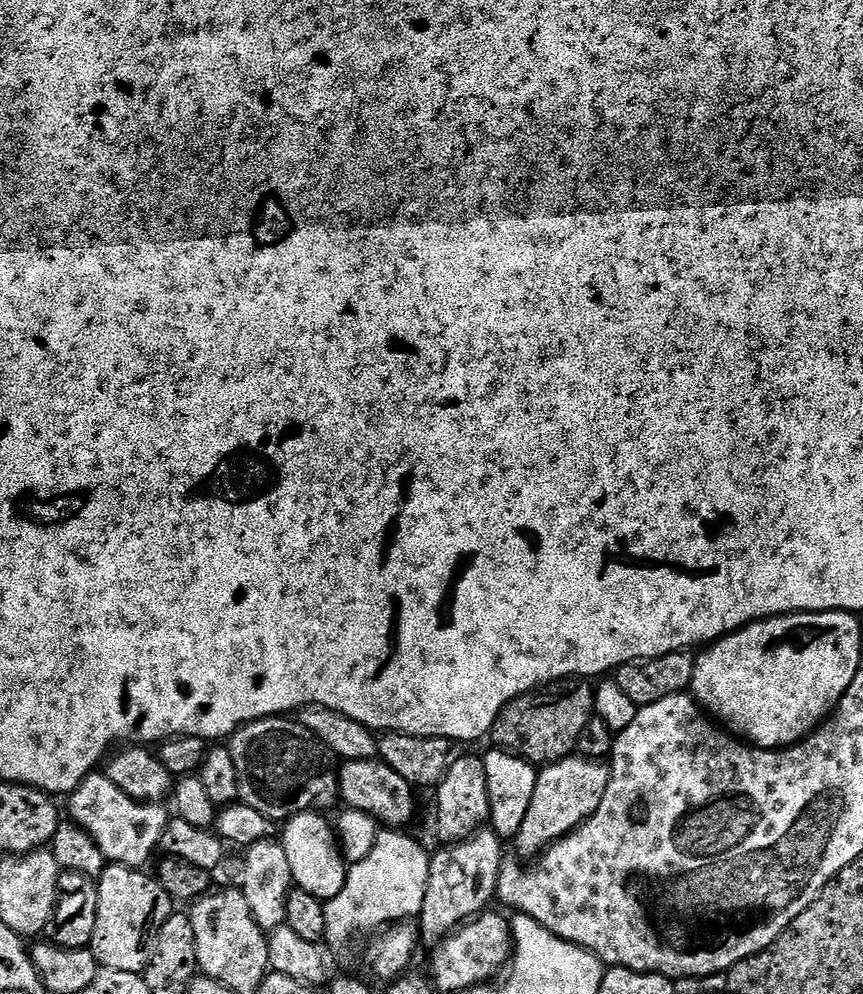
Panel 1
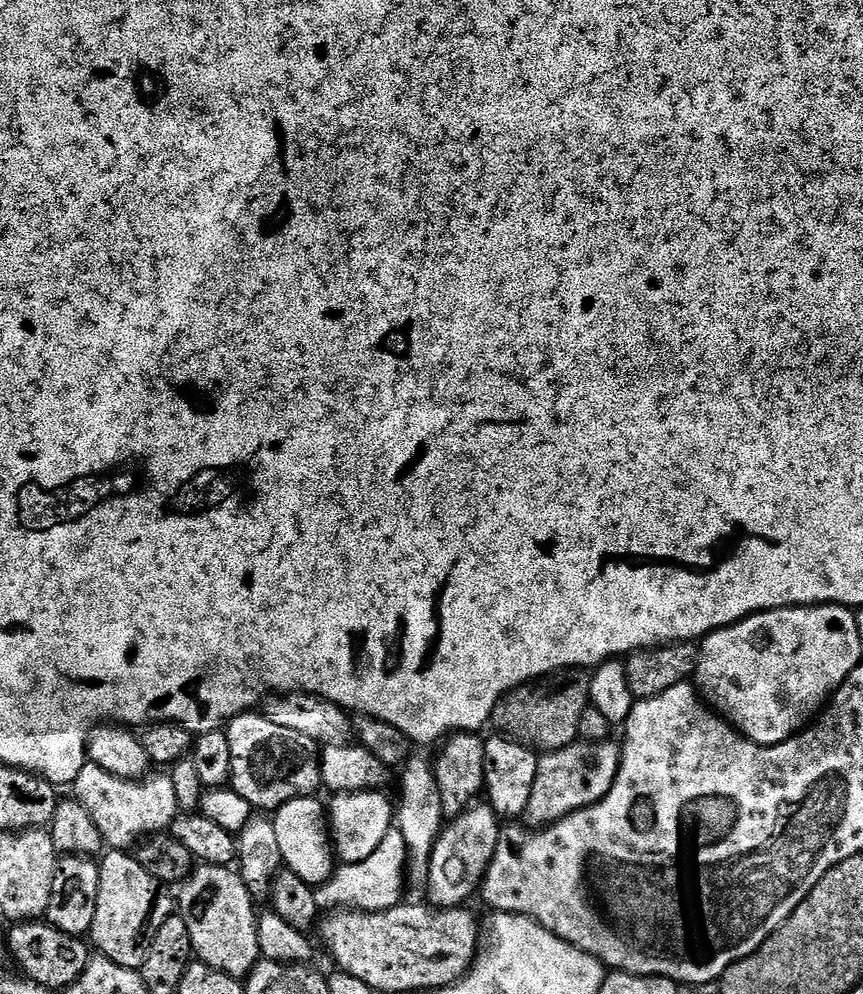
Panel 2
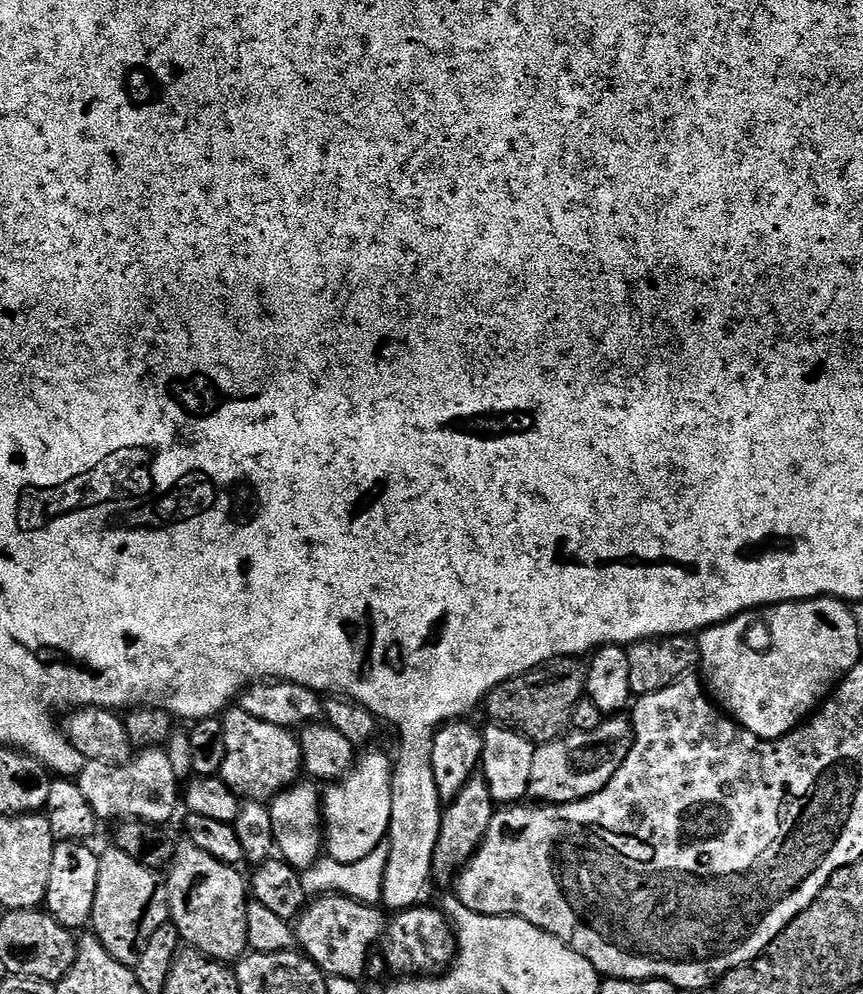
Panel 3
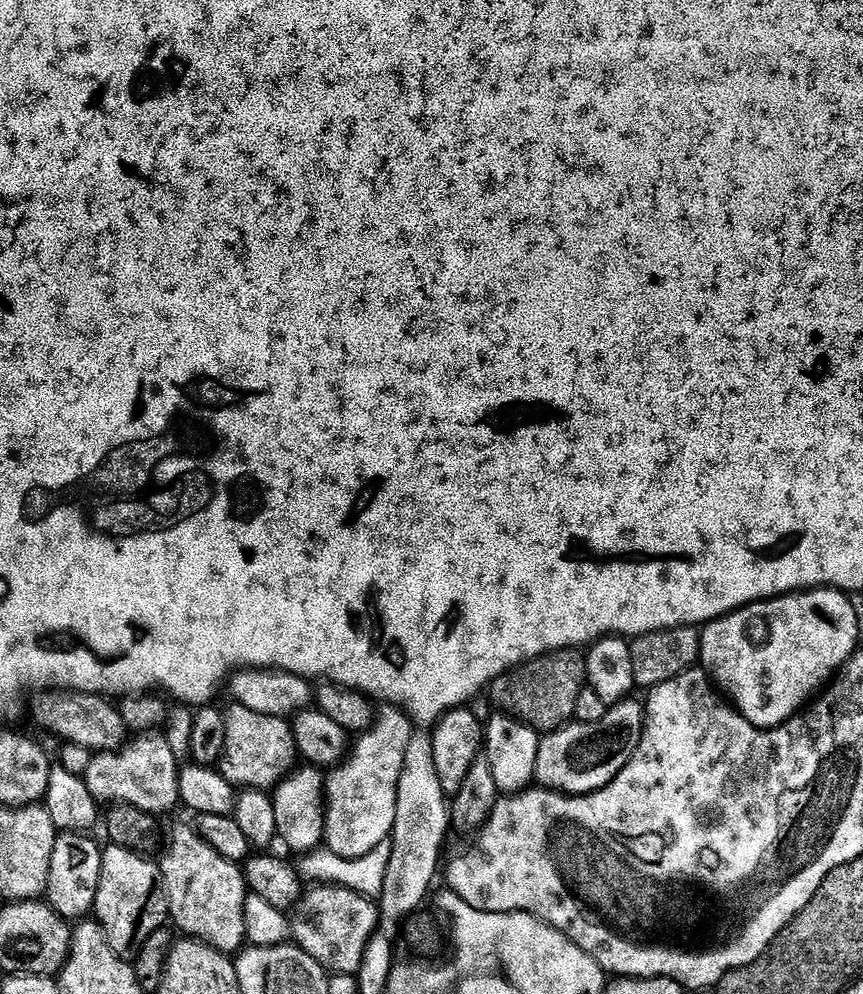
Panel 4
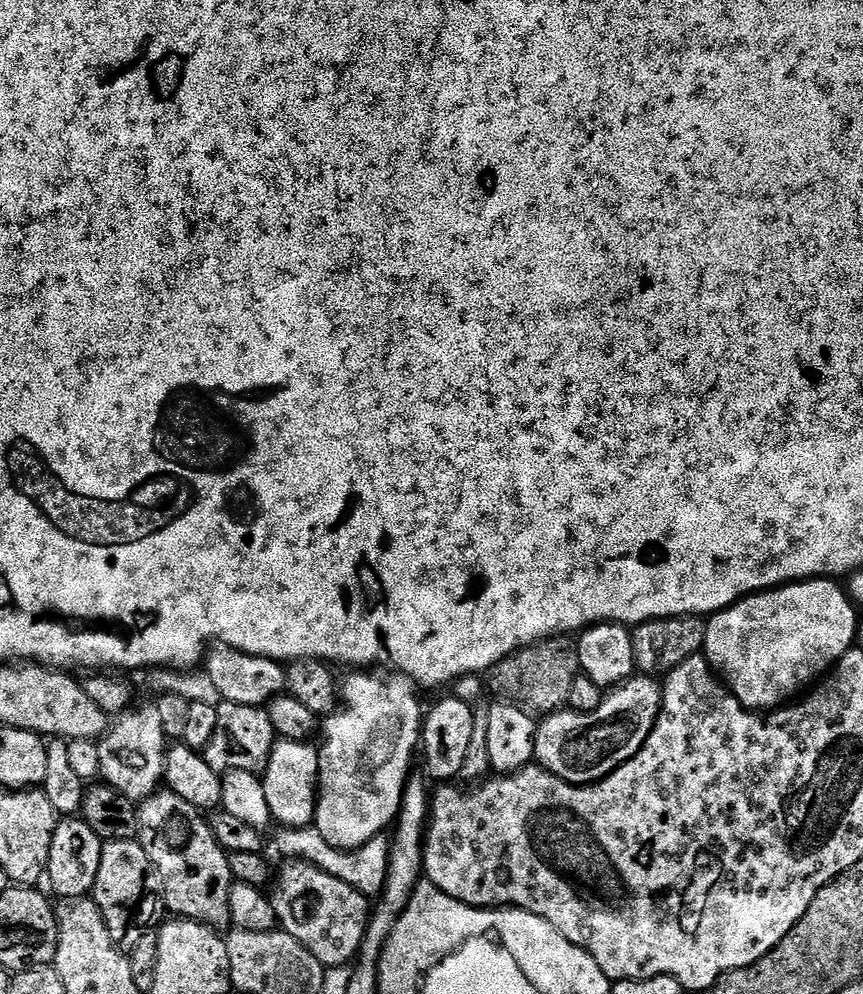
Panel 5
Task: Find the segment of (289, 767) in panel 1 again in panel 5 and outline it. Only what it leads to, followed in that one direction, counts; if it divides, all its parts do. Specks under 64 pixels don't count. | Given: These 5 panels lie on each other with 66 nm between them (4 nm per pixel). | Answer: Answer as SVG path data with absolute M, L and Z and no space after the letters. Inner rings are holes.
M226 700L217 703L216 709L218 727L214 729L214 738L210 738L202 753L210 770L221 774L234 770L263 773L268 767L268 759L278 739L274 726L270 722L267 707L238 706Z

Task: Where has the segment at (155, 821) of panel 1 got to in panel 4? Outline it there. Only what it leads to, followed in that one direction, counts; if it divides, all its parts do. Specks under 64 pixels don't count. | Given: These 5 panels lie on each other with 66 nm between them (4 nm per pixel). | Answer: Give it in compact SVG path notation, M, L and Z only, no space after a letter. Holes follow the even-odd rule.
M156 730L137 735L132 739L129 739L123 746L113 751L97 752L93 755L90 770L86 770L83 777L88 784L90 794L94 794L97 801L100 802L138 806L138 810L153 814L168 812L172 807L177 807L180 804L180 791L178 790L180 773L178 771L178 758L174 754L174 750L170 750L170 742Z

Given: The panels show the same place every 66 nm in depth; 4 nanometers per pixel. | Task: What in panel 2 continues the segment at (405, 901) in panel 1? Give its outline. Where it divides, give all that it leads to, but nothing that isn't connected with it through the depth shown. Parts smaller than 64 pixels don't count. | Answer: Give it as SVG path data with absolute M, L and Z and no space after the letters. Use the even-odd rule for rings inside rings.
M393 830L382 838L382 844L357 864L344 864L333 871L332 879L315 889L319 907L324 910L355 910L381 912L401 903L400 891L406 885L406 861L408 851L399 830Z

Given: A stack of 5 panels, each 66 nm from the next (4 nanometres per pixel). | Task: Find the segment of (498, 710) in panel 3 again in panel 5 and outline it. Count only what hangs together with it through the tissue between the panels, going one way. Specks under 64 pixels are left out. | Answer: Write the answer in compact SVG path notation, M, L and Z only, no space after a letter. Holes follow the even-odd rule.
M557 634L546 640L540 640L536 644L531 644L528 648L521 648L519 652L513 652L504 660L500 660L488 669L486 679L488 679L488 688L496 695L497 701L518 706L533 718L543 718L561 711L567 705L570 698L570 685L578 675L581 675L581 671L576 640L564 634Z

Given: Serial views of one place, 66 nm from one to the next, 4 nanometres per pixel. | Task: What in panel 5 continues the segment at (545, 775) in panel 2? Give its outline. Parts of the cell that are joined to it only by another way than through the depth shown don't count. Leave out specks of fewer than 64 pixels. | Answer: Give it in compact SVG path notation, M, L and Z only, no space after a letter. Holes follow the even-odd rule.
M633 674L623 684L607 689L598 710L561 710L545 716L536 725L535 763L567 784L595 784L618 770L646 742L656 724L664 697L659 679Z

